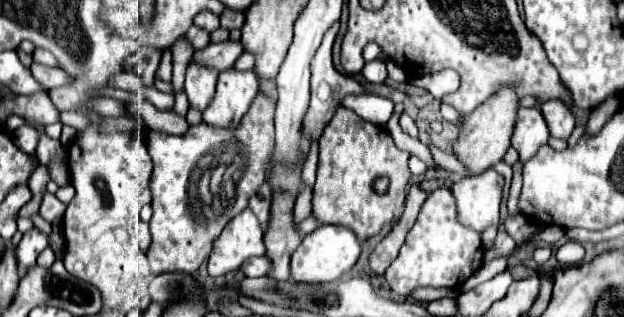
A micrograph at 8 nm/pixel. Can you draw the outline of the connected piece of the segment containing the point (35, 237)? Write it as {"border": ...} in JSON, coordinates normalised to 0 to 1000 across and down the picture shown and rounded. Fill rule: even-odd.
{"border":[[[50,719],[37,738],[37,757],[27,776],[27,820],[30,820],[30,864],[40,864],[40,852],[56,833],[56,814],[66,789],[79,776],[75,744],[63,719]]]}

